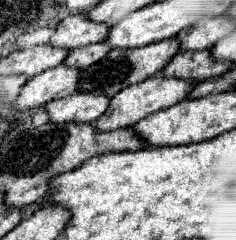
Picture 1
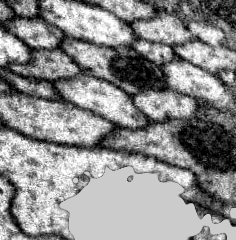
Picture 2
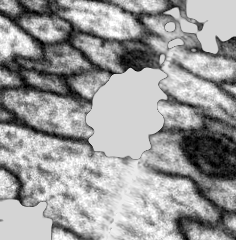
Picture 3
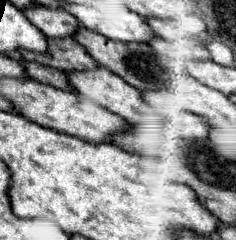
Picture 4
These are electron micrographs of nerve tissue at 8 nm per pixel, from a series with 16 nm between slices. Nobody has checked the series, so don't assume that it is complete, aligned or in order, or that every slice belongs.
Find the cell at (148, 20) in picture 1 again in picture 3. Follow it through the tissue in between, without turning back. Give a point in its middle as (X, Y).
(89, 15)

